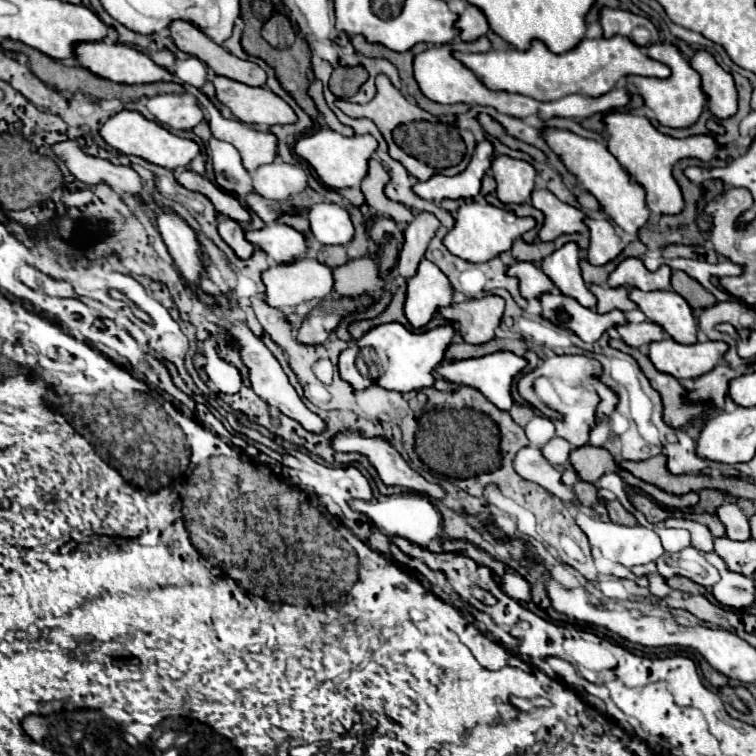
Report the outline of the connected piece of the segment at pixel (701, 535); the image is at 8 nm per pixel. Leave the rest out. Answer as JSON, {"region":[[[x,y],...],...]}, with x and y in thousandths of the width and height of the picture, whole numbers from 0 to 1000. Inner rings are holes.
{"region":[[[882,685],[880,696],[911,701],[914,704],[914,722],[919,722],[927,730],[943,730],[943,709],[935,696],[917,690],[917,688],[903,688],[903,685]]]}

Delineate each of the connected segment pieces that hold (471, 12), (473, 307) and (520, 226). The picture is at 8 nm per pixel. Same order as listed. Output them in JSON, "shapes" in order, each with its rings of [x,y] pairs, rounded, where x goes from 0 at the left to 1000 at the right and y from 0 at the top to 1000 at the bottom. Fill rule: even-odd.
{"shapes":[[[[618,8],[618,13],[607,21],[604,32],[602,32],[607,40],[610,40],[610,53],[615,56],[626,56],[636,48],[642,48],[647,42],[647,32],[644,32],[644,24],[639,21],[639,16],[628,8]]],[[[647,389],[647,392],[634,394],[634,397],[618,397],[618,399],[610,399],[610,402],[589,405],[581,413],[594,426],[604,429],[604,434],[607,434],[615,452],[620,452],[620,455],[642,455],[642,452],[655,447],[655,434],[660,431],[663,421],[665,421],[665,410],[668,410],[668,397],[663,392]]],[[[618,267],[618,270],[610,270],[610,275],[604,278],[602,302],[589,312],[586,323],[594,328],[597,336],[602,336],[618,347],[644,347],[644,344],[660,339],[663,333],[676,331],[679,320],[702,302],[708,302],[705,288],[687,288],[679,280],[649,272],[649,270]]]]}

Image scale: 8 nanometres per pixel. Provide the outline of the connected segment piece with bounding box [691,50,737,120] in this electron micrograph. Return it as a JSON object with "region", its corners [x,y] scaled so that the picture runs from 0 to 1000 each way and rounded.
{"region":[[[927,66],[914,77],[914,87],[925,95],[930,108],[930,122],[938,130],[938,146],[959,159],[975,148],[975,116],[964,95],[959,95],[943,71]]]}

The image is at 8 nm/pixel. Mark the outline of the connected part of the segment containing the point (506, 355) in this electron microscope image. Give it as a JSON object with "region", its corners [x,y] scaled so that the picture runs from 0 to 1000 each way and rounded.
{"region":[[[655,466],[636,474],[620,474],[620,476],[602,476],[602,479],[586,479],[575,487],[575,492],[599,505],[599,508],[615,508],[631,513],[647,532],[652,532],[660,542],[673,542],[679,537],[676,526],[676,505],[679,500],[697,484],[697,476],[679,468],[679,466]]]}

